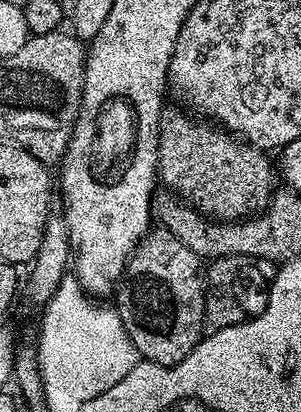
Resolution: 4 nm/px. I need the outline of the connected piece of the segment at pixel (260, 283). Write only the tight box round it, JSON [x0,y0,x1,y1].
[204,256,277,330]

